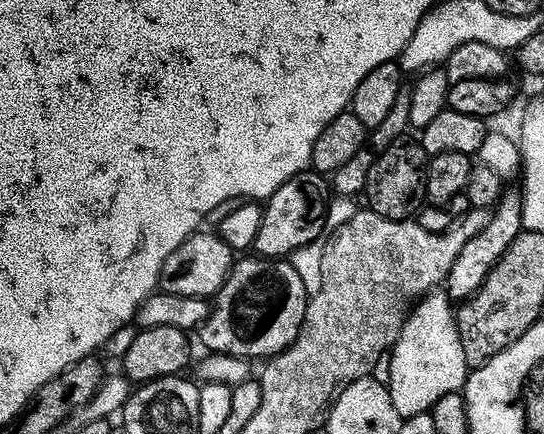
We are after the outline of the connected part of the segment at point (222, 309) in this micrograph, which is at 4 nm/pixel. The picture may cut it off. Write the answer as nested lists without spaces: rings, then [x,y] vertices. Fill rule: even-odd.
[[[250,256],[234,263],[227,274],[225,284],[213,296],[211,302],[211,313],[206,320],[197,327],[199,342],[204,346],[204,351],[215,354],[231,354],[235,358],[263,358],[270,360],[275,355],[288,350],[297,340],[301,332],[301,324],[305,320],[305,308],[309,297],[309,289],[303,283],[303,278],[299,275],[297,267],[291,260],[283,258],[265,258],[262,256]]]

